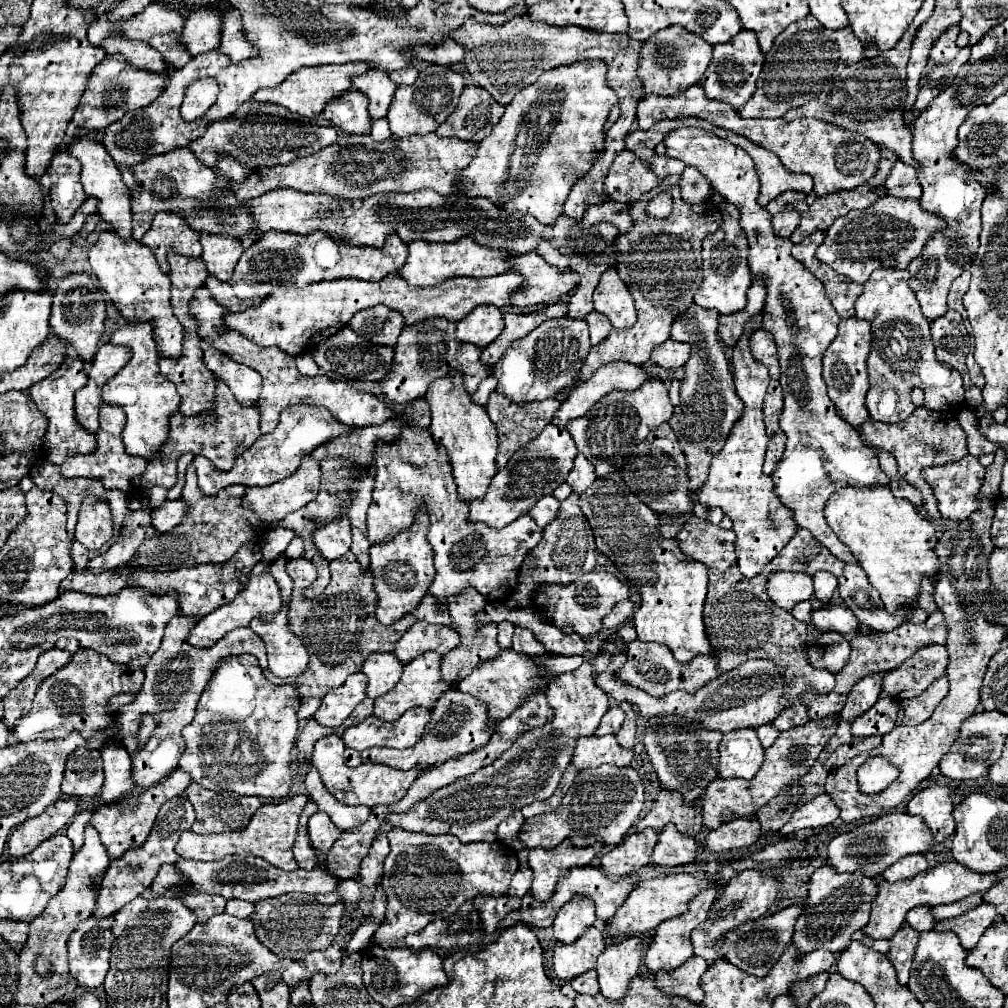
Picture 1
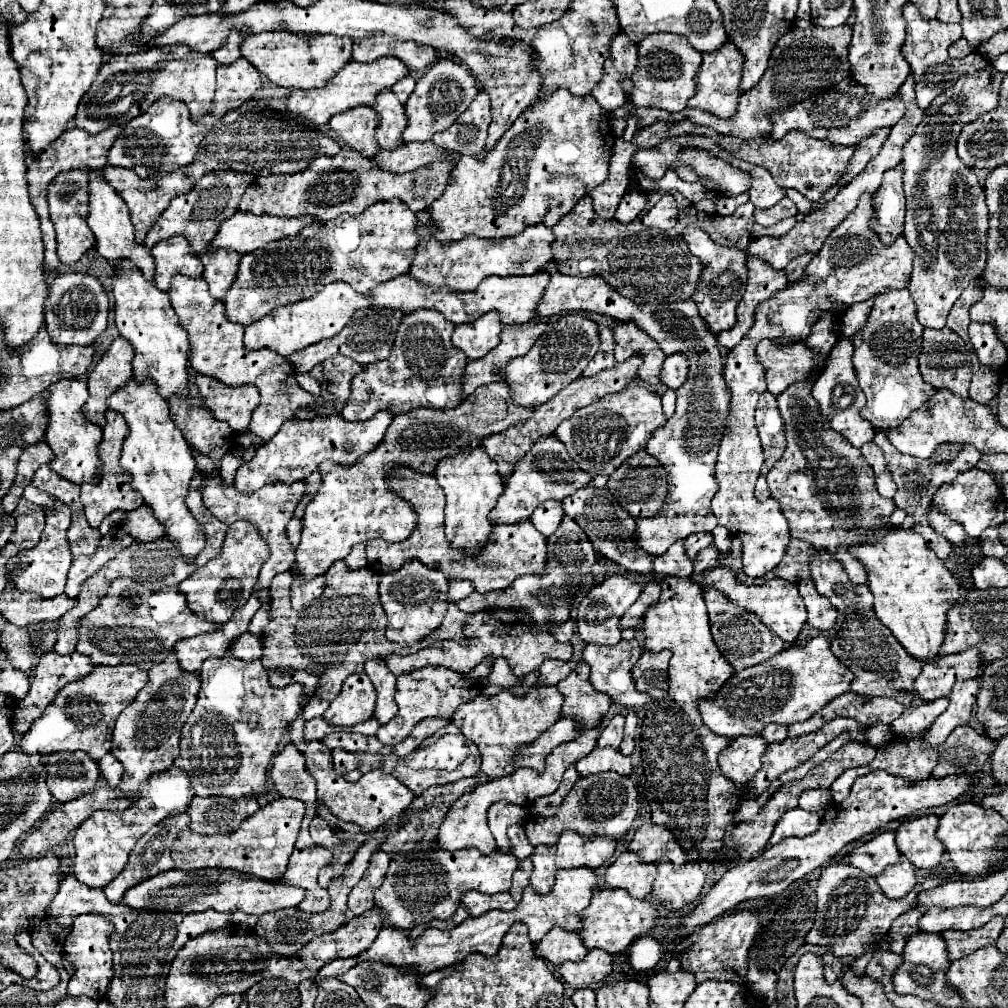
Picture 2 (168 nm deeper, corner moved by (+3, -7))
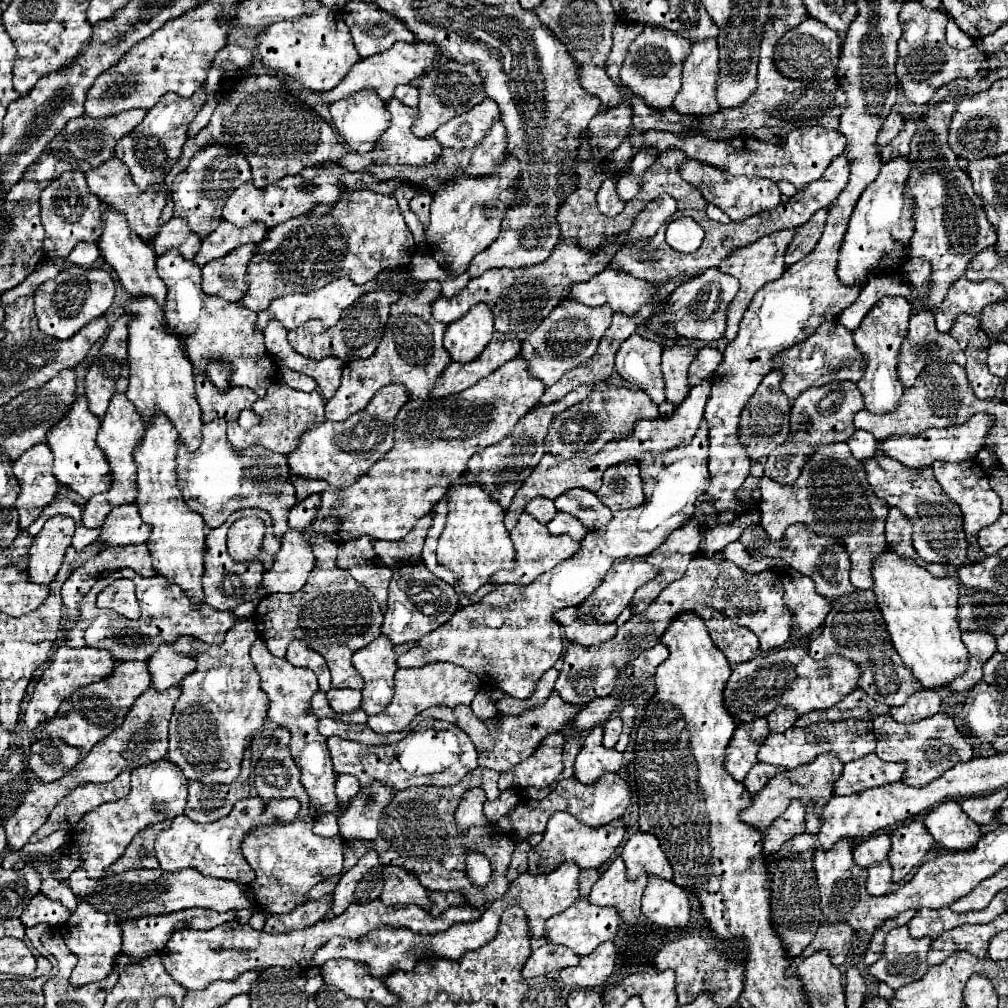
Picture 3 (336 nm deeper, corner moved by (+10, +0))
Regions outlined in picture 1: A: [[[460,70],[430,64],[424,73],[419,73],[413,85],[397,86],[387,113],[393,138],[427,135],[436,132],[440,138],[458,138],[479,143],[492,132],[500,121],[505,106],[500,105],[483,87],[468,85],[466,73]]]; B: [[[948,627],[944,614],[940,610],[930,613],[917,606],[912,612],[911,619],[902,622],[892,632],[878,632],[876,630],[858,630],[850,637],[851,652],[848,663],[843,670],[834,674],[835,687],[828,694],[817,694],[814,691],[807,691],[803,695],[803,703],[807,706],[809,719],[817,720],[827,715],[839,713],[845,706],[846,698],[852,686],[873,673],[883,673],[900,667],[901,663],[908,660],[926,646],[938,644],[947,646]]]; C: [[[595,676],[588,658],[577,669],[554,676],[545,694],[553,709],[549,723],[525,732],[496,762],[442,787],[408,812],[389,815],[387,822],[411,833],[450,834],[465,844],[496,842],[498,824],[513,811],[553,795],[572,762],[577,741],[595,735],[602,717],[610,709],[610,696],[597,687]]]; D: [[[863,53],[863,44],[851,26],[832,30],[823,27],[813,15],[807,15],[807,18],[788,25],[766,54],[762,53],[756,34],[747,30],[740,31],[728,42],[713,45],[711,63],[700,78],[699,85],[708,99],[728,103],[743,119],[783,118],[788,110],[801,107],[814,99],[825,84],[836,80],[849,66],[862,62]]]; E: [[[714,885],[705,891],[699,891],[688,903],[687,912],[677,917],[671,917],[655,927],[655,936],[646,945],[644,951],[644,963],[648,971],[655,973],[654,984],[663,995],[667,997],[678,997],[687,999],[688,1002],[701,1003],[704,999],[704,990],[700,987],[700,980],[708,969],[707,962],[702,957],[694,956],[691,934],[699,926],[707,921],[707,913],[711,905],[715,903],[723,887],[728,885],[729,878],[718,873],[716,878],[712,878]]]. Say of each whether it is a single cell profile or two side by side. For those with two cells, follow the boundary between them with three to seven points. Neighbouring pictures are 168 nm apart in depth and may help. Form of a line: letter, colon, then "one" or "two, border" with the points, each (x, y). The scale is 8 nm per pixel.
A: two, border (467, 85), (459, 94), (456, 108), (434, 131)
B: one
C: one
D: two, border (764, 54), (755, 89), (746, 102), (737, 110)
E: two, border (693, 956), (690, 956), (674, 969), (661, 969), (656, 974)

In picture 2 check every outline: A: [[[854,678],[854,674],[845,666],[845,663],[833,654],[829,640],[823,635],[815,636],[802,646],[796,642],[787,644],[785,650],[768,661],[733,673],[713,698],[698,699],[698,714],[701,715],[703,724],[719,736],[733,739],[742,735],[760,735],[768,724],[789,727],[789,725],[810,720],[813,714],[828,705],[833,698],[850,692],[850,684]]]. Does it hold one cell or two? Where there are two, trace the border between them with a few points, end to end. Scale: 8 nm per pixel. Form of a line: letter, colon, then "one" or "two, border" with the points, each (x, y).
A: one

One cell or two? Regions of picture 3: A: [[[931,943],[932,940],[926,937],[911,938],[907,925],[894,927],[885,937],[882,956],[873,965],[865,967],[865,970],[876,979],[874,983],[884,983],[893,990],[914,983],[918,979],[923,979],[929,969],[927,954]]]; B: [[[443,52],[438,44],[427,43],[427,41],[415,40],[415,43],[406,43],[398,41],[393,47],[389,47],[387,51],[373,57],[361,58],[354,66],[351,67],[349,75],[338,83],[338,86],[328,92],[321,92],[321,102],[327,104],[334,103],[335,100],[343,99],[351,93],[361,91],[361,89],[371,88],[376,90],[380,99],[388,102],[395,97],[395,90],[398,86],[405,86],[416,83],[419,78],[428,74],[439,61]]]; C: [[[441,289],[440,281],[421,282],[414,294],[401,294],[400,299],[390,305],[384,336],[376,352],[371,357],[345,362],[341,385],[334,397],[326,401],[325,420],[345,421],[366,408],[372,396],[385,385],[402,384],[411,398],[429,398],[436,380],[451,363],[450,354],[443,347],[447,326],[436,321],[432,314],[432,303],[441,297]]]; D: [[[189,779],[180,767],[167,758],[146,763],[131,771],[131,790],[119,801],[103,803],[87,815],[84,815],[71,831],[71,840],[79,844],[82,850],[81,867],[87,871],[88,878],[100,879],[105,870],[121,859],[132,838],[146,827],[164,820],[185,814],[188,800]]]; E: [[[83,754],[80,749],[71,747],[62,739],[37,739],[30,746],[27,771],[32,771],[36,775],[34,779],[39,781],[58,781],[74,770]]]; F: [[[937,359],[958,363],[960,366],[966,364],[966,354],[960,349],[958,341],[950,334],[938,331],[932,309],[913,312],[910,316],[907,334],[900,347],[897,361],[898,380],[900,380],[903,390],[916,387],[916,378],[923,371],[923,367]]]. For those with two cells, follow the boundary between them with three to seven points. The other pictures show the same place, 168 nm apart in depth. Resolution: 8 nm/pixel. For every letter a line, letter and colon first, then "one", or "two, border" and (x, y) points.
A: one
B: one
C: one
D: one
E: one
F: one

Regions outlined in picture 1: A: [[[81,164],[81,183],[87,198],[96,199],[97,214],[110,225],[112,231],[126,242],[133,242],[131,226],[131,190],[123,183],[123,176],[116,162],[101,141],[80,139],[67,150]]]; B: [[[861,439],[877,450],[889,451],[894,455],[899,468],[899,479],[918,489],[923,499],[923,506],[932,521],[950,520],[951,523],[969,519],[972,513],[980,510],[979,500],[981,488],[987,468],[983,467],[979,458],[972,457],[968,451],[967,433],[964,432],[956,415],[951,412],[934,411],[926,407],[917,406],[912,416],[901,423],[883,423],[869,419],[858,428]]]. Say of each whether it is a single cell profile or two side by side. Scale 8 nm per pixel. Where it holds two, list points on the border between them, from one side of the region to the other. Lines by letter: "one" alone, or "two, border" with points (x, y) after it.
A: one
B: two, border (968, 454), (955, 462), (930, 466), (922, 473), (935, 497), (938, 513), (943, 518)

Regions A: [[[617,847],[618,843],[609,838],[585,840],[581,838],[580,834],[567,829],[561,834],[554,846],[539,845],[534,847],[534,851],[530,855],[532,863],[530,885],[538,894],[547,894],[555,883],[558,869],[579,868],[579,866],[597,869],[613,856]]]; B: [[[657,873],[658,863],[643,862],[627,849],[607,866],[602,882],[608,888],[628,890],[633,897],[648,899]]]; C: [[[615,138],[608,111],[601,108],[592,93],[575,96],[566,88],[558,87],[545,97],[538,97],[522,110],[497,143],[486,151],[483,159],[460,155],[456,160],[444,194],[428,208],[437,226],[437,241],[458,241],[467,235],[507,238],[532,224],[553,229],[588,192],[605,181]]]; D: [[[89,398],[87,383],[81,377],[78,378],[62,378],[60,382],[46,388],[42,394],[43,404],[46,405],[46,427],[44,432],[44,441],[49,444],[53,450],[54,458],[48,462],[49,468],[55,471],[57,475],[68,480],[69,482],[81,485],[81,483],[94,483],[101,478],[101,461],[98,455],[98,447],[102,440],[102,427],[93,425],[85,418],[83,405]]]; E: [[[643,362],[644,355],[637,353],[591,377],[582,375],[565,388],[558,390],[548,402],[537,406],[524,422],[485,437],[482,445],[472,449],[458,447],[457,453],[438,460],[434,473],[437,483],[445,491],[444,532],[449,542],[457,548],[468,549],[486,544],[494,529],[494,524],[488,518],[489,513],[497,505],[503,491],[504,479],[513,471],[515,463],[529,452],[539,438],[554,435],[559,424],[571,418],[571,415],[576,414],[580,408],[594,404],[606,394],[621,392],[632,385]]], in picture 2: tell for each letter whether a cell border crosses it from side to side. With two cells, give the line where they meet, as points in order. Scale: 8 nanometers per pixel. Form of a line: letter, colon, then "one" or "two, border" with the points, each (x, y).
A: one
B: one
C: one
D: one
E: two, border (482, 444), (486, 453), (496, 463), (498, 473), (503, 479)

